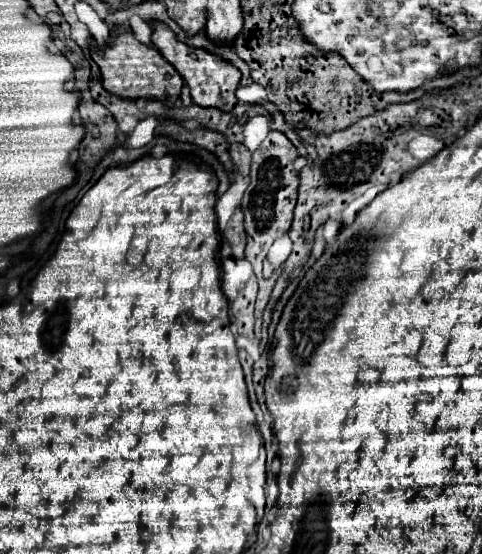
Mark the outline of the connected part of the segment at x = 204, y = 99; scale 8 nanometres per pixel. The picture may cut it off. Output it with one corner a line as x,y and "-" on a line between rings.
153,20
151,22
153,26
153,34
151,34
151,40
153,40
153,46
163,54
163,58
167,58
167,62
171,62
177,72
183,76
185,84
189,86
191,90
191,98
195,104
199,106
217,106
221,110
231,110
237,102
235,98
235,88
239,86
239,80
241,80
241,72
227,60
223,60
219,54
213,54
205,48
191,48
187,46
185,42
181,42
167,24
159,22
159,20

